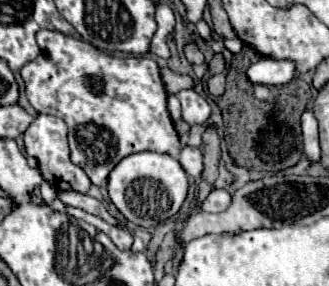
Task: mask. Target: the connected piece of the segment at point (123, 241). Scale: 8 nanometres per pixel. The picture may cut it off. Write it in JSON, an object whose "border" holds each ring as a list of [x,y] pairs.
{"border":[[[55,199],[49,207],[51,207],[51,209],[55,209],[55,211],[63,211],[63,213],[75,215],[75,217],[79,217],[79,219],[85,219],[87,223],[95,225],[99,231],[103,231],[105,235],[109,235],[109,237],[111,237],[111,241],[113,241],[119,249],[123,249],[123,251],[125,251],[125,249],[131,249],[133,235],[131,235],[127,229],[121,229],[121,227],[111,225],[111,223],[105,223],[103,219],[99,219],[99,217],[95,217],[95,215],[89,215],[89,213],[85,213],[85,211],[81,211],[81,209],[67,207],[67,205],[63,205],[59,199]]]}

